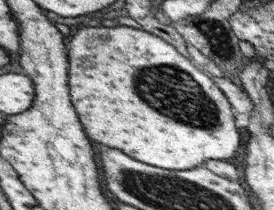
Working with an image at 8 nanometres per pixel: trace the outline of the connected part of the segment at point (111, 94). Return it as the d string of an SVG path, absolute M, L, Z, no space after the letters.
M83 28L69 44L69 92L85 134L99 144L119 148L127 156L156 168L195 169L207 160L233 158L241 146L234 108L212 79L174 46L143 28Z

